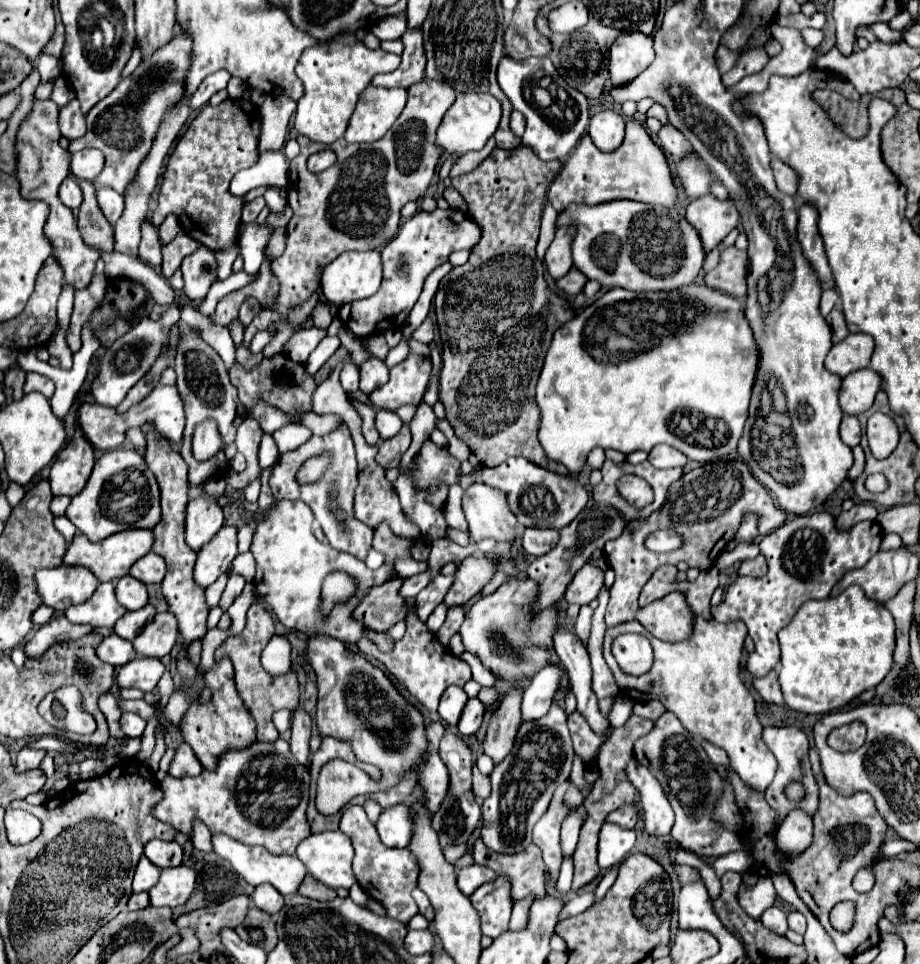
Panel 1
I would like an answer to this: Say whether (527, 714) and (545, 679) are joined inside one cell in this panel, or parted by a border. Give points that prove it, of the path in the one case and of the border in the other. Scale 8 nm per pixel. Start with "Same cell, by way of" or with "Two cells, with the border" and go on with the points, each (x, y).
Same cell, by way of (529, 706)

